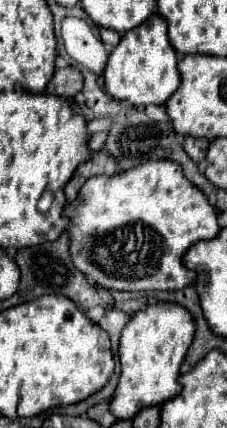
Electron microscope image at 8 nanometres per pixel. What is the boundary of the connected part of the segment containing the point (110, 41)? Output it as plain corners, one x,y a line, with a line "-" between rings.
100,28
100,40
104,44
106,54
110,54
120,44
120,34
114,30
108,30
108,28

